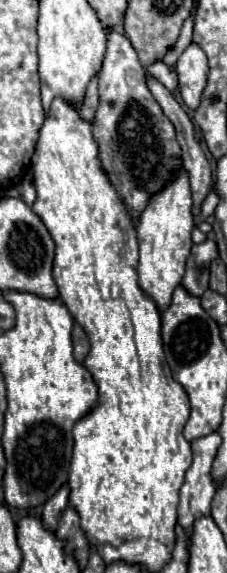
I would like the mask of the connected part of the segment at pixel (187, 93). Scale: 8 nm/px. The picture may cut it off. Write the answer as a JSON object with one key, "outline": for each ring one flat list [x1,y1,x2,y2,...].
{"outline":[[190,44,184,50,184,54,178,58,176,72,180,80,178,90,186,106,196,110,196,106,200,106,202,90,208,80,208,62,206,62,206,54,202,52,202,48,196,44]]}

